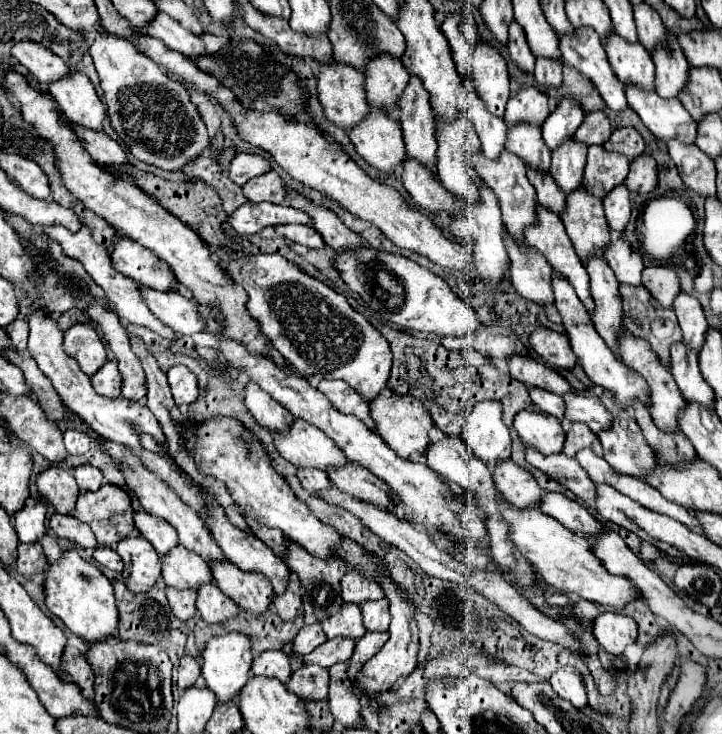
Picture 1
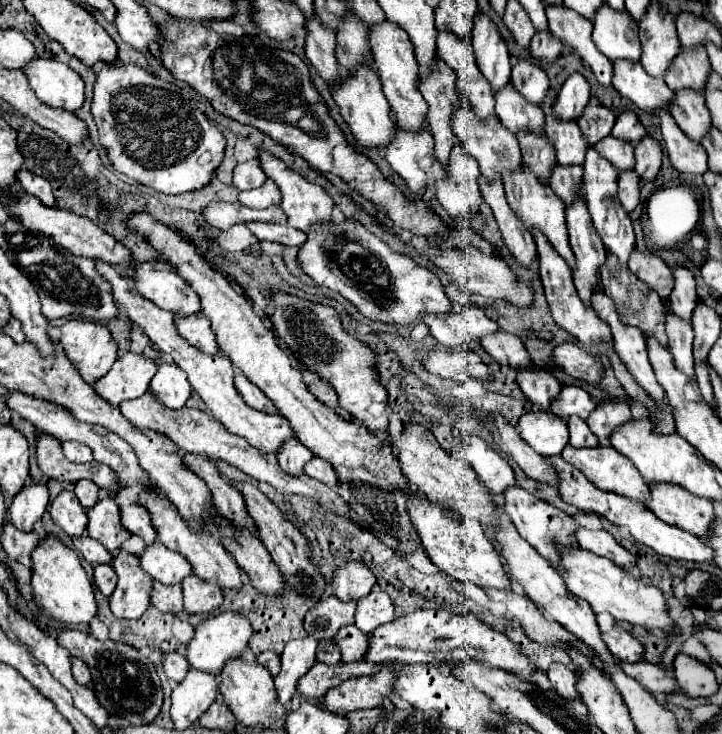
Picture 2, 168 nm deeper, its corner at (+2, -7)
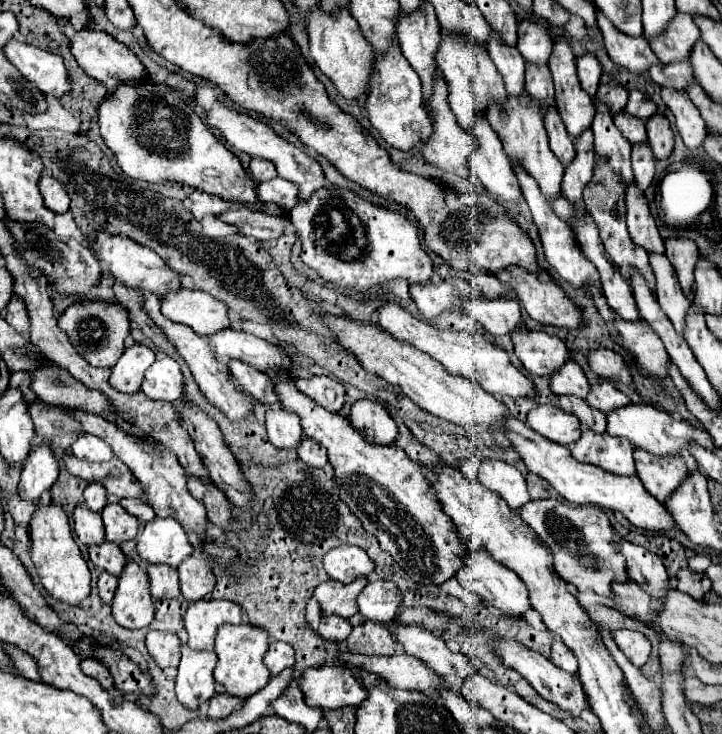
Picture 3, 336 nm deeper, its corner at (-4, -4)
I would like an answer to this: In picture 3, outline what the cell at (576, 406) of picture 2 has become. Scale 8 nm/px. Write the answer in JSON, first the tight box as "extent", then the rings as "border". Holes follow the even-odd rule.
{"extent":[550,359,590,399],"border":[[[568,359],[558,371],[552,373],[550,389],[556,395],[576,395],[576,397],[586,399],[590,385],[588,385],[588,379],[586,379],[582,367],[576,361]]]}

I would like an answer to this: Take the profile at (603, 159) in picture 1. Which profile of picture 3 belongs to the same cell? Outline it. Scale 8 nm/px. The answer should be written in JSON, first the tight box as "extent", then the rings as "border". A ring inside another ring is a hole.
{"extent":[614,111,646,145],"border":[[[620,111],[620,113],[614,115],[614,123],[622,131],[622,135],[628,141],[632,141],[632,145],[646,141],[646,127],[644,127],[646,123],[642,119],[638,119],[638,117],[634,117],[634,115],[626,113],[626,111]]]}

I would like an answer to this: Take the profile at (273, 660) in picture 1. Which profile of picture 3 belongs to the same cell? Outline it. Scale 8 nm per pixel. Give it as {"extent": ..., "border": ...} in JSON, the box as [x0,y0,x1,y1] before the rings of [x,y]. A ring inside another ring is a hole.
{"extent":[264,641,294,673],"border":[[[284,641],[270,643],[270,647],[264,655],[264,665],[270,669],[270,673],[280,673],[280,671],[292,667],[294,665],[294,649],[290,649],[290,645]]]}

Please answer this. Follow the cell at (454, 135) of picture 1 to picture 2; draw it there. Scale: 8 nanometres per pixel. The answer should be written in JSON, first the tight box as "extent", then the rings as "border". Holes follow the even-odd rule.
{"extent":[420,60,458,168],"border":[[[438,60],[436,72],[422,74],[424,84],[420,84],[420,92],[424,92],[424,100],[428,100],[428,128],[434,136],[434,156],[446,168],[448,158],[454,146],[454,132],[452,132],[452,116],[458,104],[458,88],[456,88],[456,74]]]}

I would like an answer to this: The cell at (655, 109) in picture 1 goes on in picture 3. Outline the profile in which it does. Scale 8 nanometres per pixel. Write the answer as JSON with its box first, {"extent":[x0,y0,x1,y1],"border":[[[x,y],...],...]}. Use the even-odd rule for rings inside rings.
{"extent":[598,11,660,73],"border":[[[598,11],[598,29],[604,37],[604,47],[612,61],[618,65],[630,69],[632,73],[646,73],[650,65],[660,65],[658,57],[654,57],[654,51],[650,49],[648,41],[644,37],[630,37],[622,31],[614,29],[610,19],[606,19],[604,13]]]}

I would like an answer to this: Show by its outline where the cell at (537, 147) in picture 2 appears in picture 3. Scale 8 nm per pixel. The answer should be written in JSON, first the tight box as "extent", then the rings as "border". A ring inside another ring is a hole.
{"extent":[526,61,554,111],"border":[[[526,61],[526,89],[532,97],[538,99],[542,111],[546,111],[554,103],[552,75],[546,65],[534,65]]]}

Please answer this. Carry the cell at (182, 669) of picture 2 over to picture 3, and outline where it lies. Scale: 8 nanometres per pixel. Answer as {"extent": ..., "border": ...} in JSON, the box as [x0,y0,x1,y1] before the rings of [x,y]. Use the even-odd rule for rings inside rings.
{"extent":[146,631,180,667],"border":[[[150,631],[146,635],[146,649],[150,653],[150,657],[162,667],[178,667],[178,645],[180,639],[174,633],[166,633],[166,631]]]}

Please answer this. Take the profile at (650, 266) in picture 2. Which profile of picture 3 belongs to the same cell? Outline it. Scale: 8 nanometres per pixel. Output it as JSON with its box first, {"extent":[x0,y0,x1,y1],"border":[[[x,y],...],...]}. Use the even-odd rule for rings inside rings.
{"extent":[626,181,664,253],"border":[[[634,181],[626,191],[626,205],[628,205],[628,231],[632,241],[636,241],[636,245],[640,247],[646,247],[648,251],[664,253],[664,241],[658,233],[656,219],[650,213],[648,199]]]}

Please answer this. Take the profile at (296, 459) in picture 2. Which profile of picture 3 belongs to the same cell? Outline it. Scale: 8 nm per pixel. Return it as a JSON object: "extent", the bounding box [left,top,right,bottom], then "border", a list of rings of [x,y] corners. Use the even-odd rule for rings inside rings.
{"extent":[266,409,302,449],"border":[[[268,409],[266,411],[266,429],[268,439],[282,449],[296,447],[302,439],[302,427],[296,413],[284,409]]]}

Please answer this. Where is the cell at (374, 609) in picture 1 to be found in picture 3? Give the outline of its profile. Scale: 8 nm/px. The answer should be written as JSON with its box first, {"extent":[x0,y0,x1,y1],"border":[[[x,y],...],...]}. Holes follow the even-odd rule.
{"extent":[358,581,402,623],"border":[[[370,581],[358,595],[360,613],[374,623],[394,619],[400,601],[402,593],[392,581]]]}

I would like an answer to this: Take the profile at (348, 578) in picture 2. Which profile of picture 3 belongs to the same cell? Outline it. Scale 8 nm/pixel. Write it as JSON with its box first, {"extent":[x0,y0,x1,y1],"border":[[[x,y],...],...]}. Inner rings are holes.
{"extent":[322,545,374,581],"border":[[[342,545],[328,551],[322,559],[326,573],[336,581],[352,581],[354,577],[374,577],[374,563],[370,561],[368,553],[360,547]]]}

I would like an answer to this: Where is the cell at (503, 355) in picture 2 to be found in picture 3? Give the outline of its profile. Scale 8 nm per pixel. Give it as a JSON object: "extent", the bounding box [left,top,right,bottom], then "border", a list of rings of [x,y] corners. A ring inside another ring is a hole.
{"extent":[462,291,522,335],"border":[[[478,291],[472,293],[472,297],[468,299],[462,299],[464,307],[474,315],[478,317],[484,325],[488,325],[486,329],[492,333],[492,335],[506,335],[506,333],[512,333],[514,327],[522,325],[520,321],[520,305],[516,299],[484,299]]]}

